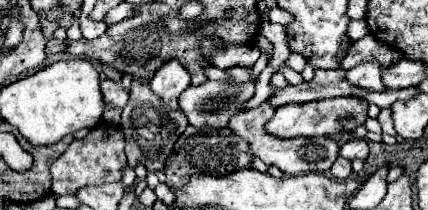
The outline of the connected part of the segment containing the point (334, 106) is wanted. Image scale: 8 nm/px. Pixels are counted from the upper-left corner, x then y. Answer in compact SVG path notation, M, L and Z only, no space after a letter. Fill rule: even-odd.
M324 98L306 104L284 104L276 108L272 120L266 124L266 132L276 138L296 138L296 136L324 136L340 132L342 128L354 130L366 120L366 102L358 98ZM344 118L344 122L338 122Z

